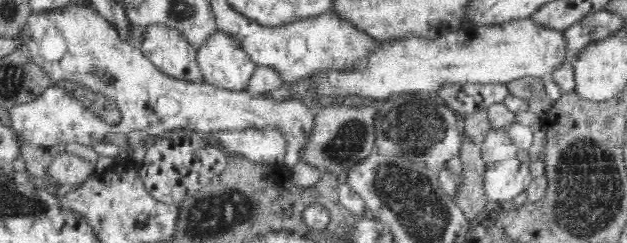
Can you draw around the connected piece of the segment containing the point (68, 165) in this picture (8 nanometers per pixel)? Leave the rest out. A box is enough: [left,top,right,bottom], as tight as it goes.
[47,152,95,185]

